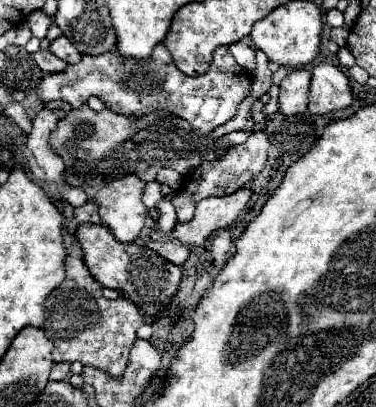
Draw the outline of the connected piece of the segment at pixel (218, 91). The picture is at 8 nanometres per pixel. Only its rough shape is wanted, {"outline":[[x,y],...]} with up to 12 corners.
{"outline":[[163,43],[147,59],[83,55],[41,103],[141,117],[167,109],[207,135],[233,119],[251,75],[227,47],[189,77]]}

